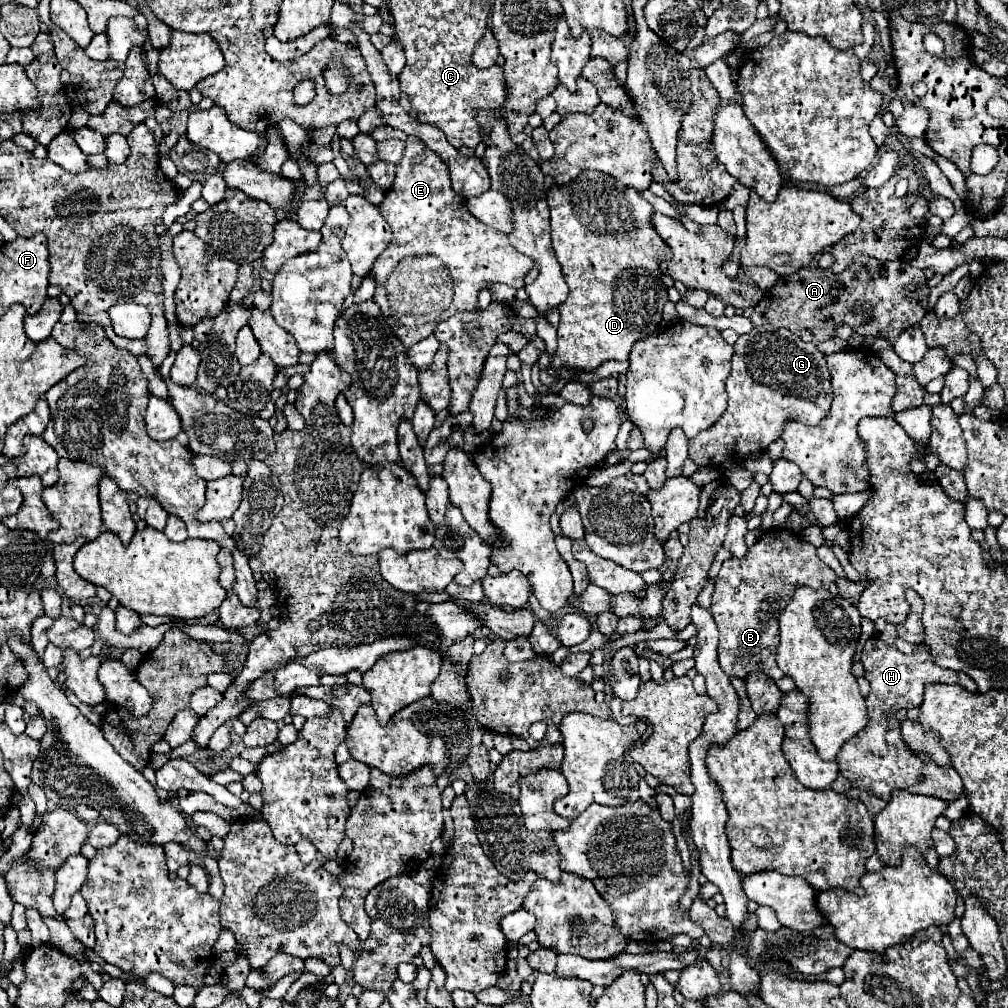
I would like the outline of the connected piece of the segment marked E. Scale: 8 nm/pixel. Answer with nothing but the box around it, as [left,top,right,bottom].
[372,137,534,347]

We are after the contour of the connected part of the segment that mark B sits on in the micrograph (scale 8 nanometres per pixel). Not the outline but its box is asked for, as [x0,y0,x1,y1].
[710,527,838,679]

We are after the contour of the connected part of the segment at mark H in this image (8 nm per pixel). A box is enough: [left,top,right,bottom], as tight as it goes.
[836,637,978,801]

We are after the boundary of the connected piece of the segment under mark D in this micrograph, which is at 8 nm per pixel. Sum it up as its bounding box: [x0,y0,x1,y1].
[546,171,670,375]

